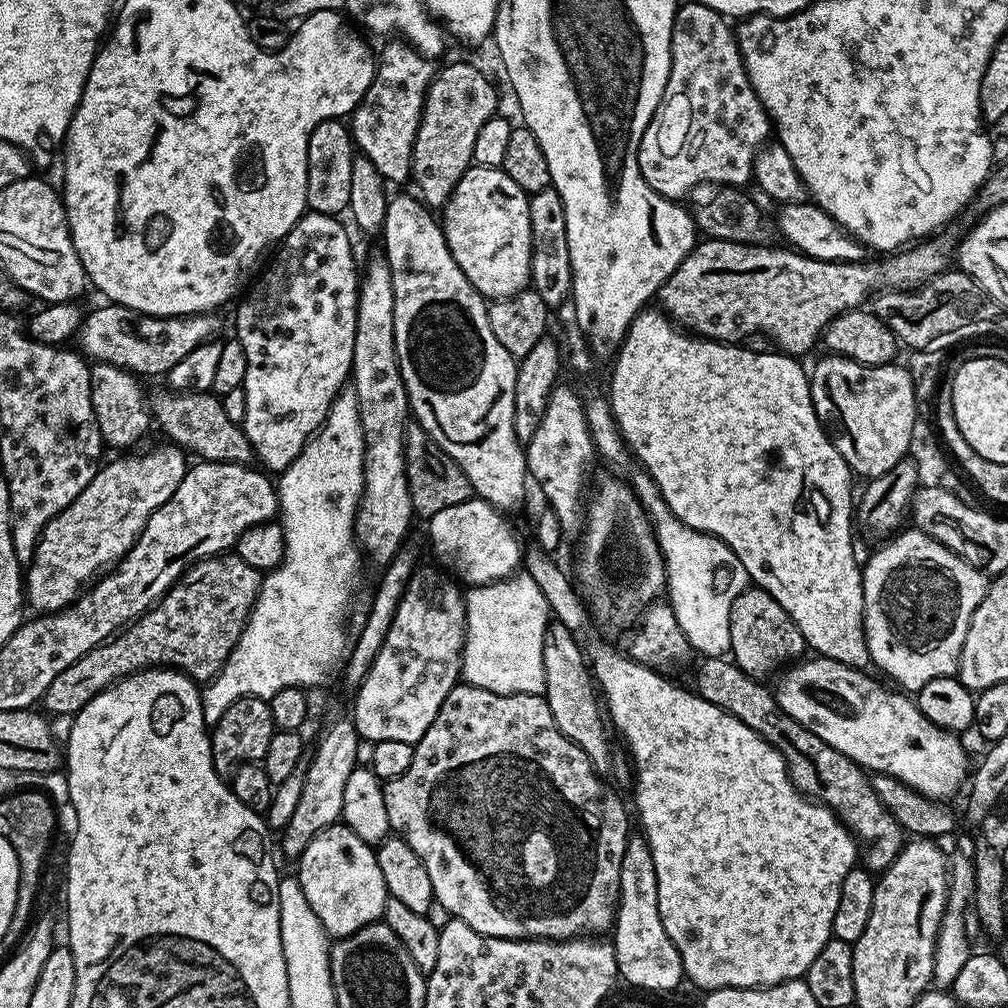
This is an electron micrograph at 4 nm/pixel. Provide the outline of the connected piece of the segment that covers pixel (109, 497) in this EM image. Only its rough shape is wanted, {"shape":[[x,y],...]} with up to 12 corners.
{"shape":[[179,447],[112,460],[45,528],[26,604],[67,608],[178,490]]}

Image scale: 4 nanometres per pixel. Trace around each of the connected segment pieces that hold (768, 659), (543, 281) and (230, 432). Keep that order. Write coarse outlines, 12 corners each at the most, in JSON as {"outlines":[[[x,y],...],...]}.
{"outlines":[[[769,592],[730,606],[731,659],[768,678],[803,657],[802,634]],[[555,188],[528,197],[530,288],[550,310],[572,295],[566,210]],[[151,393],[173,445],[201,461],[251,465],[252,444],[221,397]]]}

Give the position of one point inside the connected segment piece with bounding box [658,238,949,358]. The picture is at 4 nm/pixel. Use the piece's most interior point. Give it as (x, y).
(724, 291)

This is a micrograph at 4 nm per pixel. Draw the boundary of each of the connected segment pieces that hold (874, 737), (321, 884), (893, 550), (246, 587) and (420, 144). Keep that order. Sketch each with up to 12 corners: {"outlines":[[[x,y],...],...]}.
{"outlines":[[[824,656],[776,705],[869,773],[948,799],[961,737],[915,699]],[[344,823],[298,857],[306,902],[329,937],[383,917],[373,845]],[[917,530],[862,568],[868,659],[957,675],[984,572]],[[199,560],[140,619],[46,686],[71,718],[145,668],[211,681],[261,572]],[[472,64],[433,76],[412,147],[419,199],[443,209],[473,167],[496,88]]]}

